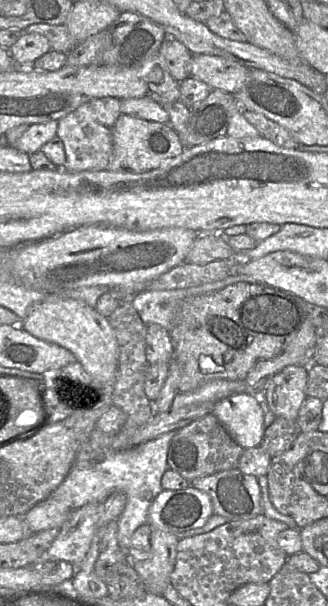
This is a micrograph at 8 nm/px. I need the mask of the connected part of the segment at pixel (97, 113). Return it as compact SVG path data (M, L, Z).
M117 98L95 99L82 104L75 111L57 121L56 136L62 140L66 154L63 167L58 168L70 173L107 170L113 156L112 130L121 115L120 104Z

